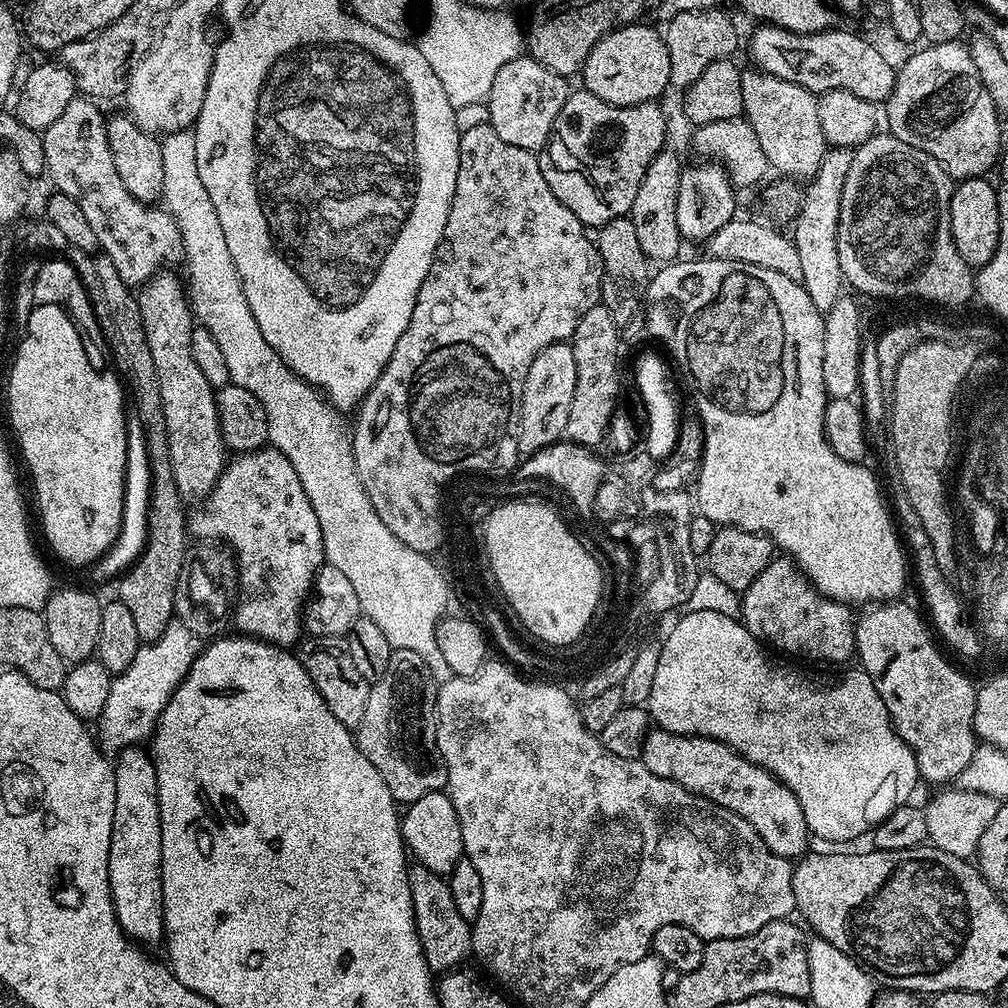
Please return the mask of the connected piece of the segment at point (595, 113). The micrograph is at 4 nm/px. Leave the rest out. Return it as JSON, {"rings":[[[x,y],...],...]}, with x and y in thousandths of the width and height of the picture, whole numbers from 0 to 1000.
{"rings":[[[582,89],[574,90],[564,90],[562,101],[550,121],[544,142],[540,144],[535,152],[536,168],[538,169],[538,177],[542,177],[542,185],[546,185],[546,188],[550,188],[550,196],[554,196],[554,200],[558,200],[558,204],[562,204],[562,208],[565,208],[565,212],[569,212],[569,216],[576,218],[584,227],[593,228],[598,222],[604,222],[606,218],[612,218],[613,215],[623,214],[626,211],[629,204],[629,196],[633,196],[633,185],[637,185],[637,177],[641,177],[641,167],[645,165],[645,161],[649,161],[649,157],[655,151],[660,150],[661,143],[659,143],[659,138],[663,135],[663,119],[659,116],[658,109],[654,107],[656,104],[651,101],[630,103],[629,105],[618,107],[593,97],[588,91]]]}

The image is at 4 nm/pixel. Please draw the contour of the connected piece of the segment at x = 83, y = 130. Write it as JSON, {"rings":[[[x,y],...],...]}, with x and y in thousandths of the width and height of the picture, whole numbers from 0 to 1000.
{"rings":[[[76,97],[58,113],[58,117],[52,122],[50,127],[45,127],[42,134],[44,136],[44,148],[46,149],[46,175],[52,178],[52,187],[57,190],[65,192],[81,204],[81,212],[85,212],[85,220],[89,220],[89,225],[93,228],[98,249],[113,260],[113,265],[117,267],[117,273],[121,275],[121,280],[129,284],[141,284],[156,270],[161,264],[175,264],[183,256],[183,244],[181,242],[181,232],[175,223],[175,217],[166,208],[151,210],[146,202],[135,199],[133,192],[121,185],[121,177],[117,177],[117,169],[113,169],[113,157],[109,153],[107,144],[107,125],[104,112],[99,112],[100,104],[87,97]]]}

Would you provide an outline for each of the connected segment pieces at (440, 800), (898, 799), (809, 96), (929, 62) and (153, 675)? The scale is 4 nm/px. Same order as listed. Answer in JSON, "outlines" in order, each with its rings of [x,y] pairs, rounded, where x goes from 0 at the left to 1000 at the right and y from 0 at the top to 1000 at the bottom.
{"outlines":[[[[443,785],[428,786],[404,799],[399,806],[397,829],[408,852],[436,869],[443,870],[447,867],[450,859],[454,859],[460,849],[458,819],[454,815],[450,796],[445,792]]],[[[695,605],[692,608],[679,607],[676,612],[655,639],[653,666],[641,699],[646,717],[650,721],[659,722],[674,730],[699,730],[723,738],[733,750],[738,750],[744,756],[759,762],[761,766],[768,767],[786,785],[788,792],[792,792],[796,806],[800,808],[800,819],[807,830],[814,829],[817,833],[845,833],[856,825],[857,828],[864,826],[891,799],[902,797],[906,793],[905,785],[913,774],[909,753],[903,740],[899,740],[897,733],[889,727],[889,721],[885,719],[885,713],[881,710],[871,685],[867,685],[863,669],[856,665],[837,667],[829,676],[816,675],[813,671],[797,671],[792,664],[785,663],[782,659],[765,659],[758,648],[759,640],[748,629],[744,629],[744,625],[729,611]]],[[[753,69],[735,70],[737,114],[743,125],[752,133],[752,142],[760,152],[763,164],[778,177],[805,177],[820,153],[822,144],[815,133],[815,121],[812,117],[810,95],[788,81],[768,77]]],[[[943,40],[942,42],[935,42],[934,44],[921,44],[917,46],[914,52],[909,52],[897,64],[892,64],[889,73],[889,84],[887,89],[881,94],[879,102],[876,104],[875,111],[881,114],[880,130],[895,141],[900,141],[903,145],[911,145],[911,149],[915,149],[919,153],[923,153],[923,157],[927,157],[937,167],[938,171],[944,176],[945,180],[967,179],[976,177],[981,174],[980,170],[989,166],[990,160],[994,154],[992,148],[992,115],[993,112],[988,106],[986,97],[982,97],[982,92],[978,90],[978,85],[974,85],[974,73],[970,73],[970,65],[966,65],[966,58],[962,56],[962,50],[959,43],[952,40]]],[[[172,617],[165,621],[161,633],[140,638],[133,657],[112,674],[105,701],[93,718],[94,733],[104,747],[117,748],[122,742],[142,739],[150,731],[161,704],[165,704],[173,685],[185,673],[198,646],[200,634],[189,618]]]]}

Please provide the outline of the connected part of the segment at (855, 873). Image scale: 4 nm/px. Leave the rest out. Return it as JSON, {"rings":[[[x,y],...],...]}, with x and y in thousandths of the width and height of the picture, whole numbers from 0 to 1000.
{"rings":[[[860,843],[861,845],[809,845],[803,844],[789,854],[786,863],[786,878],[790,892],[790,905],[798,908],[797,916],[810,924],[813,932],[823,935],[823,938],[833,937],[835,913],[845,897],[849,897],[857,887],[865,885],[869,877],[885,861],[885,851],[881,843]]]}

